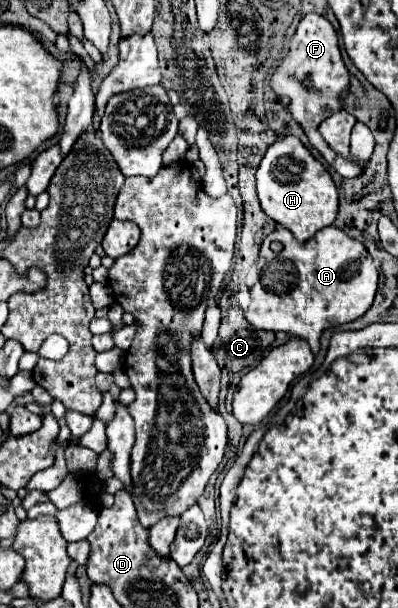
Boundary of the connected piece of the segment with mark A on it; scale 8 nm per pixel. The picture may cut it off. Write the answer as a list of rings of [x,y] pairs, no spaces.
[[[333,225],[321,229],[313,239],[305,243],[297,241],[291,235],[291,231],[287,231],[285,227],[277,227],[271,235],[265,237],[261,245],[257,269],[259,269],[259,279],[251,287],[251,305],[245,313],[247,321],[257,329],[285,331],[289,335],[301,337],[311,345],[311,351],[315,355],[319,353],[319,337],[327,327],[349,323],[365,315],[365,311],[371,307],[375,299],[379,283],[379,271],[373,263],[373,257],[363,247],[363,243],[349,237],[345,231]]]

